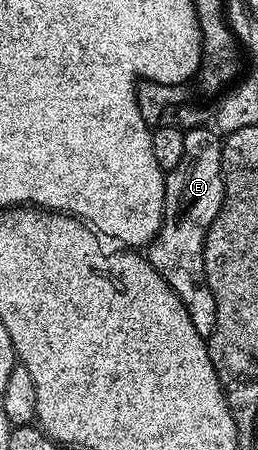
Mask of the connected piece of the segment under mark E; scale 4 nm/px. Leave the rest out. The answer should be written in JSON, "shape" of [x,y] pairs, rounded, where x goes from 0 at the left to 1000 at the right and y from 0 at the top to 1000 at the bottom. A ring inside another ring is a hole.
{"shape":[[[802,278],[725,291],[713,307],[705,356],[674,378],[647,380],[636,400],[636,496],[570,549],[566,571],[612,613],[674,640],[721,693],[736,693],[752,729],[767,729],[798,756],[837,727],[837,678],[829,649],[814,649],[814,631],[791,611],[791,544],[868,442],[860,307]]]}

